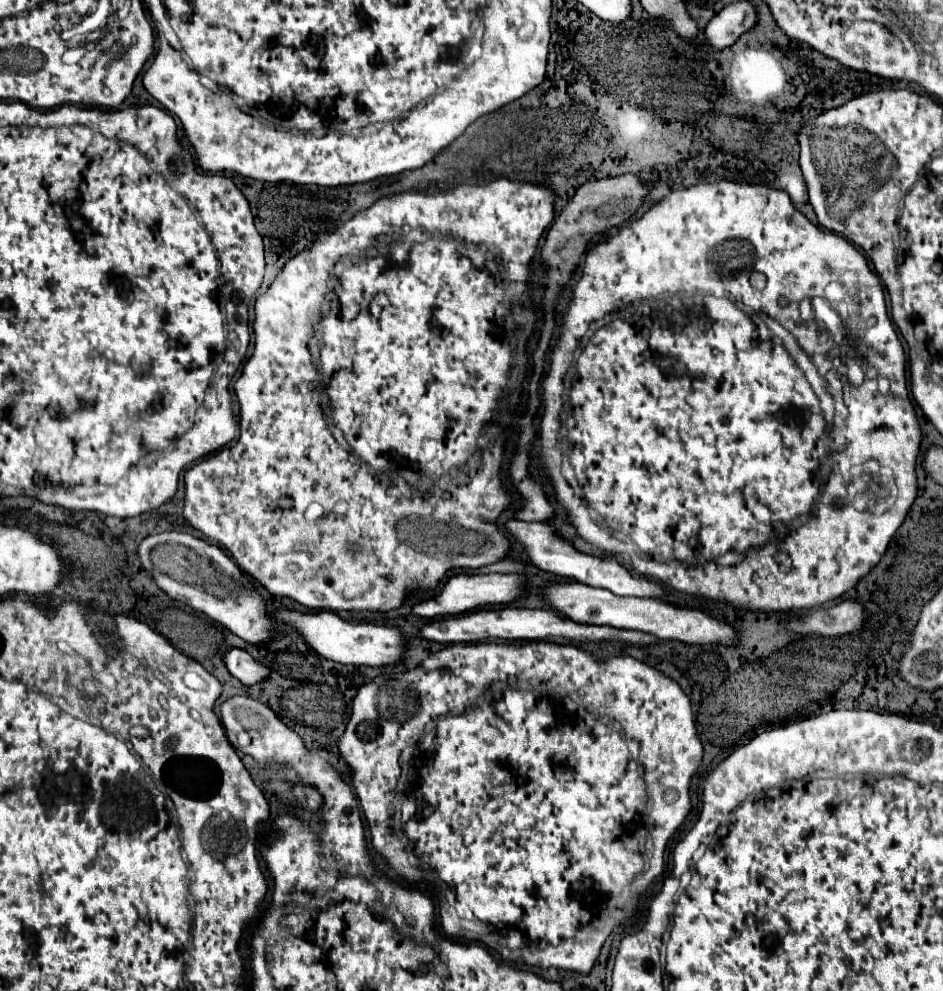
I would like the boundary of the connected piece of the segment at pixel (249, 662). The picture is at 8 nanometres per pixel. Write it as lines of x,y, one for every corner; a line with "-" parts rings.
229,648
223,656
223,662
227,666
227,670
239,678
243,684
257,684
263,678
269,676
269,670
261,664
257,664
245,650
241,648

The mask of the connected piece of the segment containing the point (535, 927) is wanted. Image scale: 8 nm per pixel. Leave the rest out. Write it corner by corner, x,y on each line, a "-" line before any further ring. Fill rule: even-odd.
555,642
453,644
417,664
417,672
415,668
411,668
401,674
379,674
371,682
363,684
353,698
353,712
337,746
341,758
351,768
351,782
361,802
367,824
373,832
373,844
379,844
381,838
401,840
403,834
407,834
403,842
407,848
413,848
413,854
419,862
427,862
425,874
435,872
447,902
457,910
463,920
471,920
483,928
485,934
481,934
481,940
487,940
487,946
497,950
503,960
509,960
513,964
531,964
543,970
557,968
579,974
591,972
607,936
617,926
621,926
624,920
636,915
636,910
631,908
638,904
635,899
639,899
644,894
641,891
646,891
655,878
663,873
667,843
691,812
691,778
695,776
703,760
703,744
697,734
691,700
675,680
627,654
599,660
591,652
581,650
573,644
563,646
-
559,686
567,690
577,690
581,698
589,702
593,712
611,718
617,726
621,726
627,738
613,726
605,724
599,716
591,714
585,706
571,700
571,696
559,696
-
431,720
435,722
435,726
425,728
425,724
-
413,744
419,746
419,750
415,750
-
415,834
423,838
423,842
415,842
415,846
411,846
411,836

